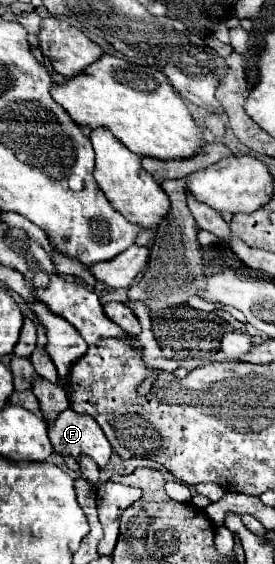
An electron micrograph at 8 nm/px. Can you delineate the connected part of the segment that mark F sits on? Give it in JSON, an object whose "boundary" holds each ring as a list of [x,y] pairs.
{"boundary":[[[72,408],[60,412],[56,420],[50,420],[48,436],[54,452],[62,458],[80,460],[82,456],[88,456],[98,468],[104,468],[112,456],[112,446],[98,422],[88,414],[74,412]]]}

